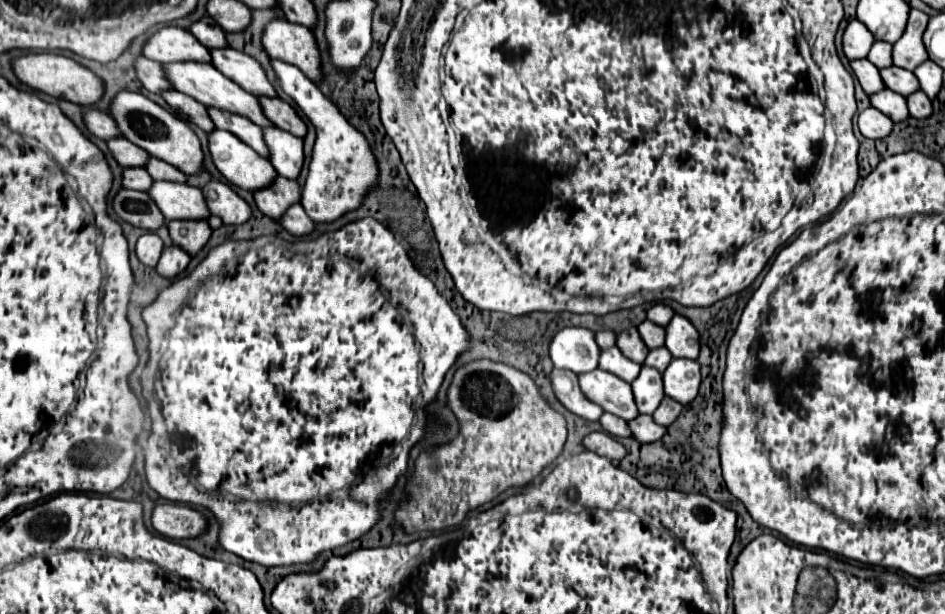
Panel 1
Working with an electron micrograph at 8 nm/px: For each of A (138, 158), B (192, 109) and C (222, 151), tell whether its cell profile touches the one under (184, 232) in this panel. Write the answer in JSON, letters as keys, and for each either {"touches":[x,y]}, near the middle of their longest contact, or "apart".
{"A":"apart","B":"apart","C":"apart"}

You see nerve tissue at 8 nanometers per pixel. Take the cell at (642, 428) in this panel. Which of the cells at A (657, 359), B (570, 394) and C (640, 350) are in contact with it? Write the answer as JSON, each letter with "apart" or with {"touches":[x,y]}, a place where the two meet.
{"A":"apart","B":"apart","C":"apart"}

